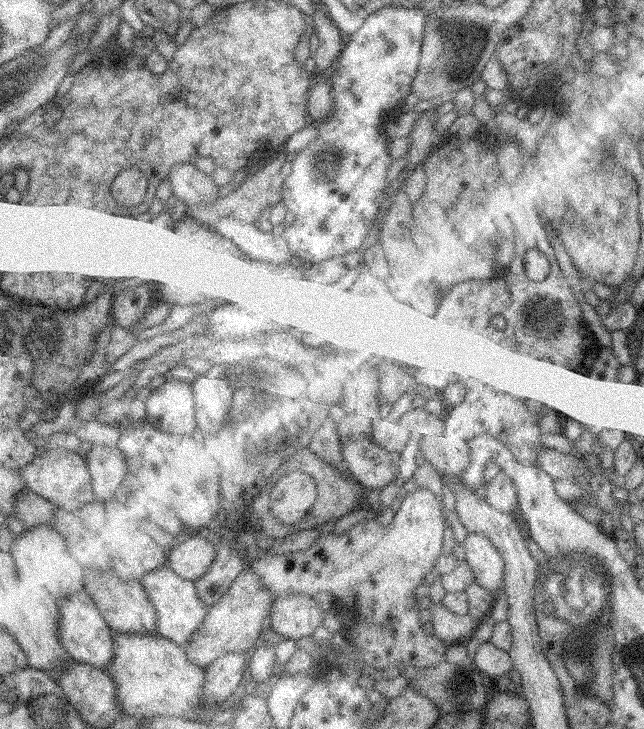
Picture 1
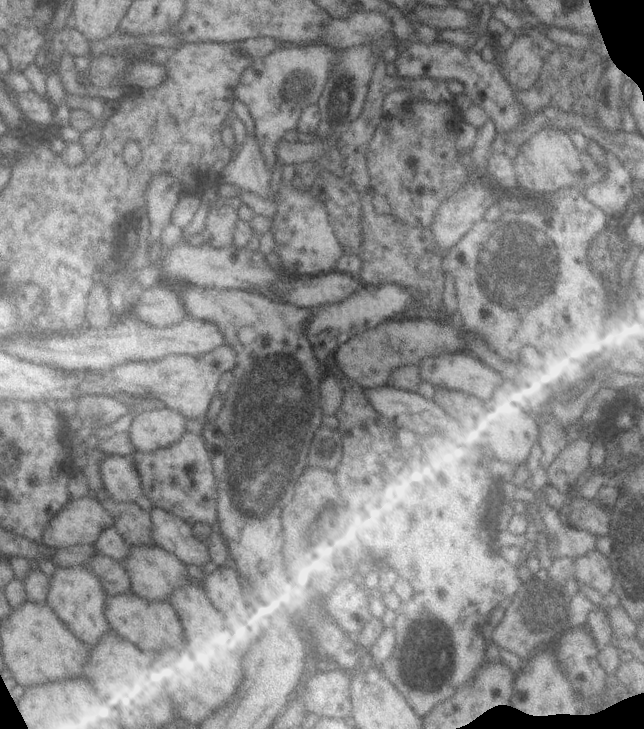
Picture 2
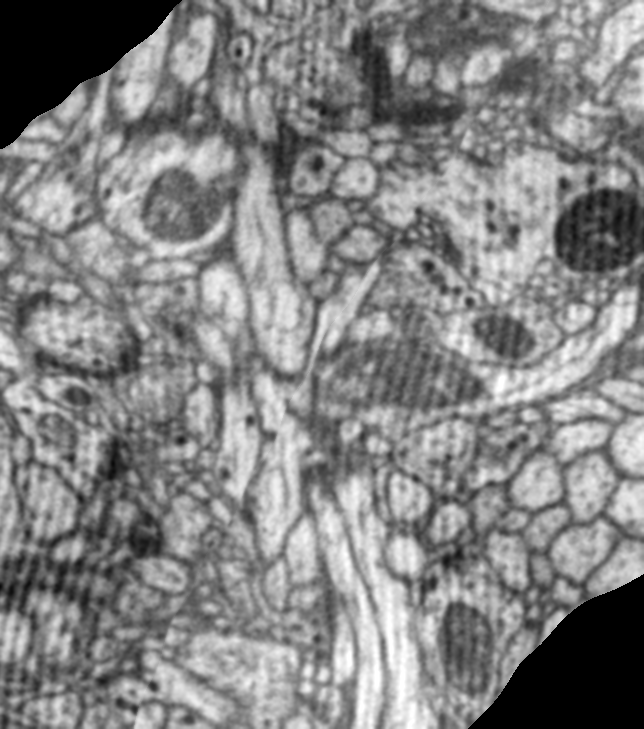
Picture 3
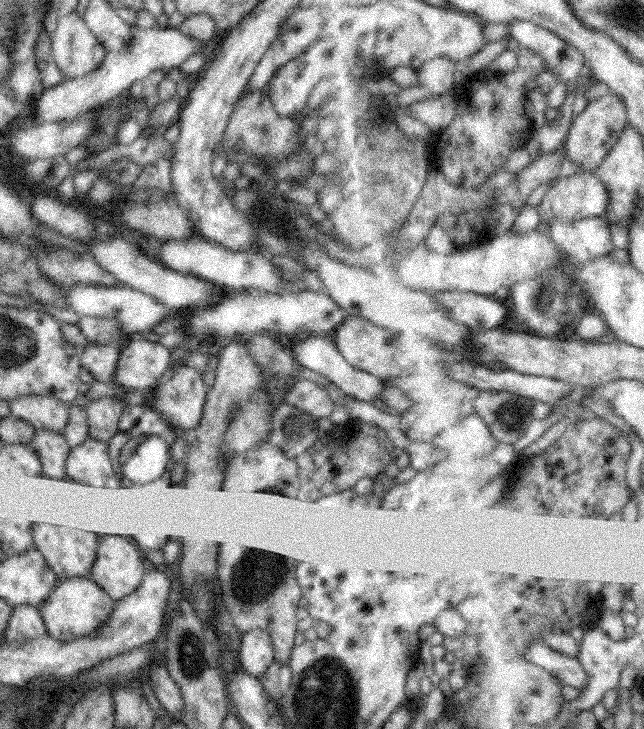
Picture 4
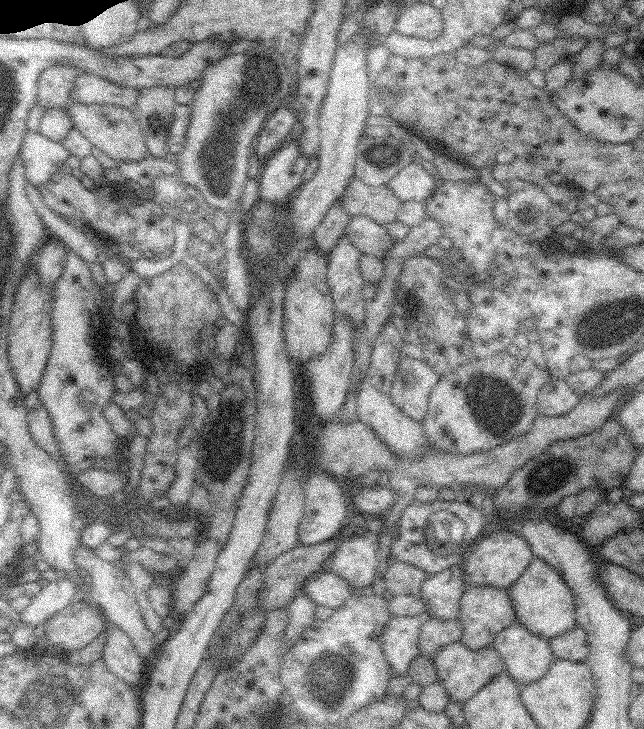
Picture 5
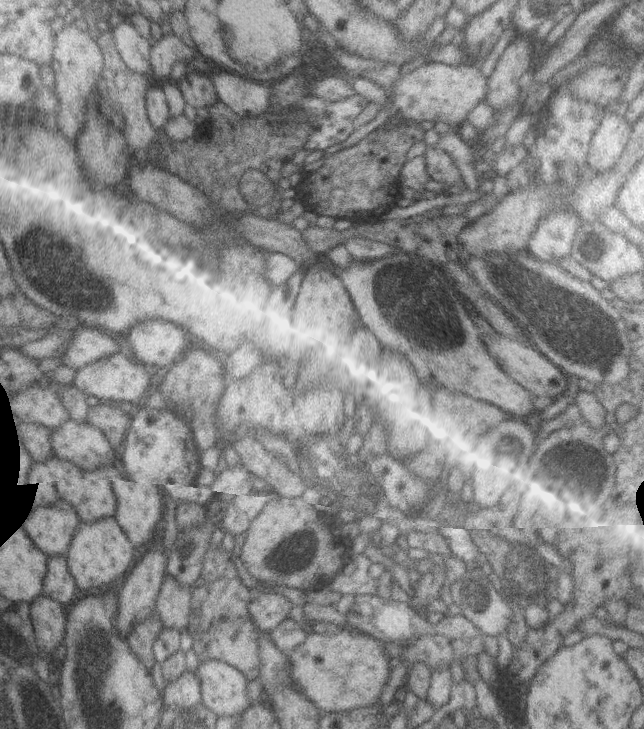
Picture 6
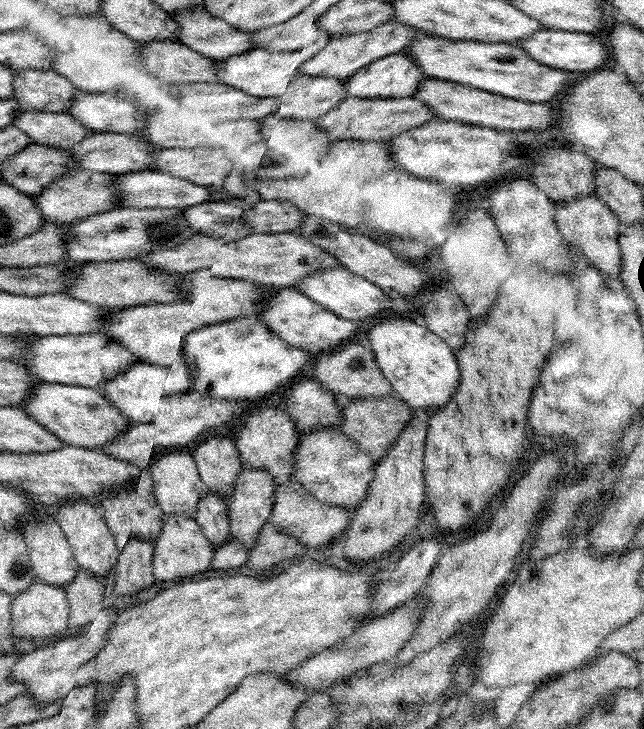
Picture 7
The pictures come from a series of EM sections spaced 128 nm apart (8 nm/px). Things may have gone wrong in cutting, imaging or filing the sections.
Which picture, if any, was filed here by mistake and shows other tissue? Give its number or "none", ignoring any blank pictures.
7

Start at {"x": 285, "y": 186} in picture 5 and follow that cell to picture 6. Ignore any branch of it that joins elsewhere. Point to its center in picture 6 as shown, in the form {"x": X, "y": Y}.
{"x": 542, "y": 378}

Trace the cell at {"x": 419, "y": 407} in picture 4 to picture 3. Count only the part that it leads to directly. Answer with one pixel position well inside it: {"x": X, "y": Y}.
{"x": 359, "y": 244}

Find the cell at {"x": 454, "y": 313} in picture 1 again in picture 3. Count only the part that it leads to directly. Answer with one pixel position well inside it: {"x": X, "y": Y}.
{"x": 181, "y": 193}

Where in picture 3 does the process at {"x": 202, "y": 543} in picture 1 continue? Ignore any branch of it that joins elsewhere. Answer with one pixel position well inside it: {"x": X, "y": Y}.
{"x": 585, "y": 403}

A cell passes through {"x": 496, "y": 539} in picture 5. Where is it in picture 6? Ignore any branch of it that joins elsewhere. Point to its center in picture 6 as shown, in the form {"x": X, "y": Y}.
{"x": 140, "y": 511}

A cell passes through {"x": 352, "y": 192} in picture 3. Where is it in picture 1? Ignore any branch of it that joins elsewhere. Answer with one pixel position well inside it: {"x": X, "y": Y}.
{"x": 481, "y": 555}

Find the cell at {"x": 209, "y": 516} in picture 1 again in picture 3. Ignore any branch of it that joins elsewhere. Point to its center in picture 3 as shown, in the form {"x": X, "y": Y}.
{"x": 438, "y": 451}

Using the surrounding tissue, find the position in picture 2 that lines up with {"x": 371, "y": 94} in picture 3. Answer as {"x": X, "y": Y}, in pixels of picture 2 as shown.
{"x": 599, "y": 462}

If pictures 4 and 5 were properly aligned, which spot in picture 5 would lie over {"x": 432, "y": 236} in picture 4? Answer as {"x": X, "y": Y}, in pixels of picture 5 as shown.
{"x": 215, "y": 251}

